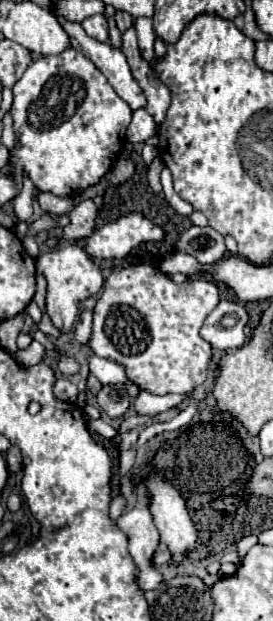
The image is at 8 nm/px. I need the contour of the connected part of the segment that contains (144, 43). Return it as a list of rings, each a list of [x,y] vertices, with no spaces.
[[[138,17],[134,21],[134,27],[138,31],[138,45],[142,47],[142,57],[146,61],[152,61],[154,59],[154,29],[152,29],[152,21],[146,19],[146,17]]]

